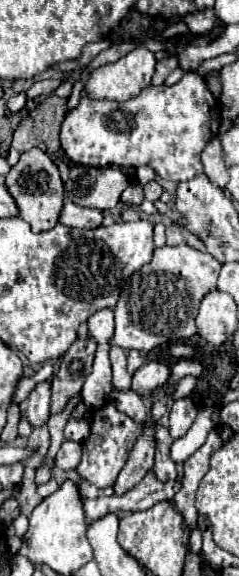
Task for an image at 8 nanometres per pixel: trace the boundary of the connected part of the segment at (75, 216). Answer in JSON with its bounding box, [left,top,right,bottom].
[59,202,103,228]

